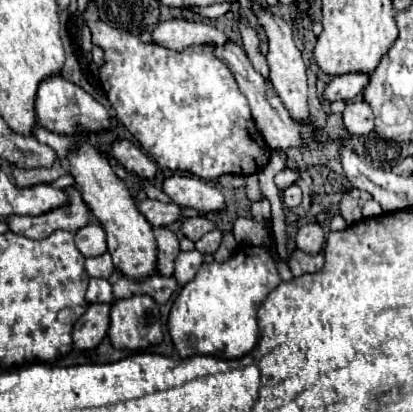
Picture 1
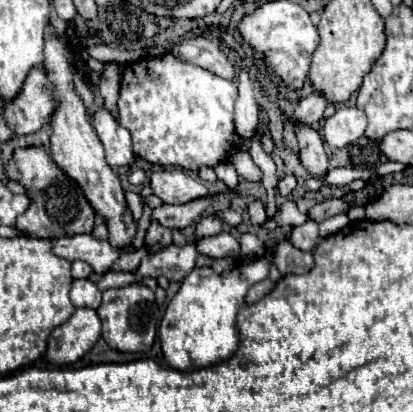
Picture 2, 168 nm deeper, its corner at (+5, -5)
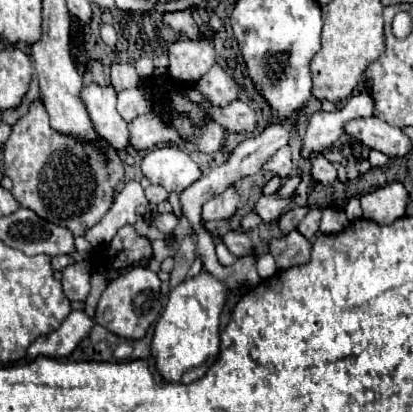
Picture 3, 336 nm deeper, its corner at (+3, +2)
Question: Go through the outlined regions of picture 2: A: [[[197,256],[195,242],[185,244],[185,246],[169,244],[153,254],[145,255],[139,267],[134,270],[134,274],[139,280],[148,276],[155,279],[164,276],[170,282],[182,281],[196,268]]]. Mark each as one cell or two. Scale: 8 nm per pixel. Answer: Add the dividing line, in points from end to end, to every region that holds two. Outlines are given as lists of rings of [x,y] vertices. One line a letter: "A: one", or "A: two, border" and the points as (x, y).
A: one

